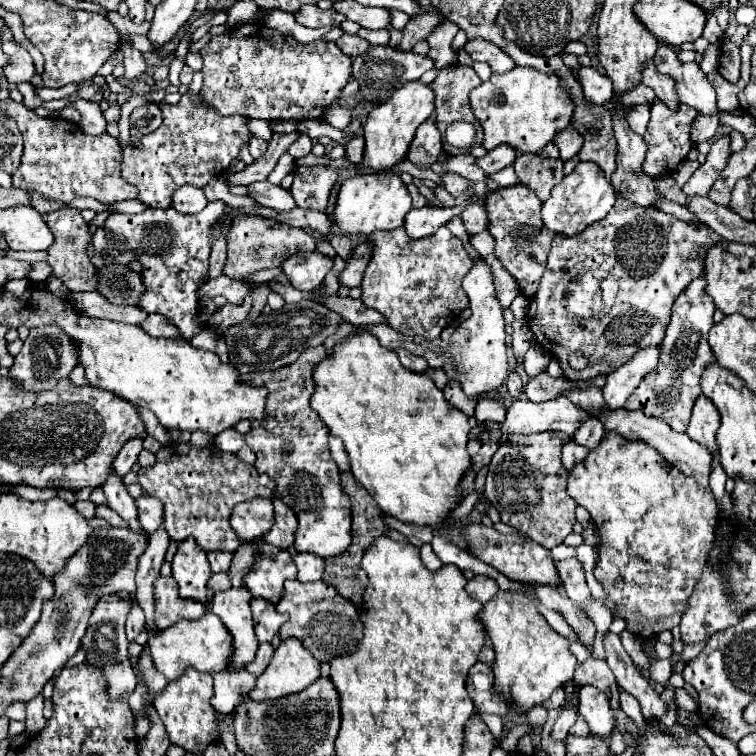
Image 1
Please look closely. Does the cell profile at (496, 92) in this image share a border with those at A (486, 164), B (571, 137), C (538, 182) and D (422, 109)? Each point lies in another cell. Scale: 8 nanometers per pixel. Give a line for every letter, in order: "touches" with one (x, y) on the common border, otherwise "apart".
A: touches (505, 143)
B: touches (559, 131)
C: touches (529, 152)
D: apart

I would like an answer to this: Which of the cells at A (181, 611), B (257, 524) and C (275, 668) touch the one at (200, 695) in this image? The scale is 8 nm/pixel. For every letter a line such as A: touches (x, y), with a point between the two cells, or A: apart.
A: apart
B: apart
C: apart

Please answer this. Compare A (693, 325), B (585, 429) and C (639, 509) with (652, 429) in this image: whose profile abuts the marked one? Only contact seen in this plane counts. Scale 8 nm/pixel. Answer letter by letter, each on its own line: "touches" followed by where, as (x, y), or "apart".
A: touches (655, 417)
B: touches (599, 421)
C: touches (659, 453)

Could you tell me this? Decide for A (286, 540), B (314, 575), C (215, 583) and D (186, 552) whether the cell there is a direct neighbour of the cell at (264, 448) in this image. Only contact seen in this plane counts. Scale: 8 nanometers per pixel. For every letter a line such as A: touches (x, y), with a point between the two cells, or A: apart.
A: touches (295, 515)
B: touches (311, 553)
C: apart
D: apart

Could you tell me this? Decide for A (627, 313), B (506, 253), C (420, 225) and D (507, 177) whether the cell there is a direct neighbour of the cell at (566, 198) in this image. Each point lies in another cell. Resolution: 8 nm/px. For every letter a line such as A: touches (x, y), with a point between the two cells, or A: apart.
A: touches (589, 224)
B: touches (543, 221)
C: apart
D: apart

